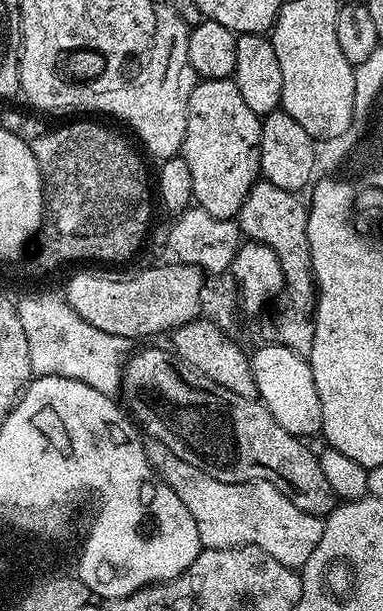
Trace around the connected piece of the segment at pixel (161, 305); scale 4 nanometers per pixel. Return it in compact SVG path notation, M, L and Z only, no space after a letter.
M170 261L171 263L165 263L162 267L145 267L142 271L137 271L134 275L104 275L104 270L93 269L97 271L81 271L78 275L73 275L69 279L69 284L63 287L65 293L65 299L69 303L71 309L75 311L83 319L83 321L89 322L91 325L95 326L96 329L101 329L106 333L117 334L119 337L123 337L130 341L136 341L136 339L141 339L144 335L157 335L160 331L165 331L165 333L171 333L179 325L184 323L190 323L191 320L198 318L202 314L202 298L203 292L207 287L207 282L205 282L206 276L203 274L202 270L198 267L193 267L190 264L181 263L178 261Z

